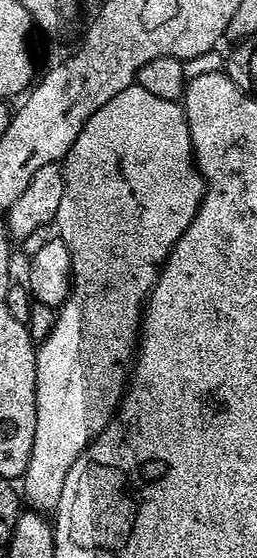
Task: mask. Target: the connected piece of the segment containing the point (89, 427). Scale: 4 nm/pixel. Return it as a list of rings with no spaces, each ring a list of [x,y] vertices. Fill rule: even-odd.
[[[131,86],[127,89],[123,89],[119,93],[115,93],[115,97],[111,97],[111,101],[107,101],[107,105],[103,105],[99,108],[94,115],[87,121],[87,125],[83,125],[83,129],[79,133],[79,137],[75,141],[75,145],[71,145],[71,149],[65,154],[63,160],[63,170],[65,173],[65,188],[63,189],[63,201],[59,201],[59,209],[57,210],[57,217],[55,220],[56,234],[67,245],[67,249],[71,253],[71,273],[73,278],[69,284],[69,296],[65,298],[64,303],[60,307],[56,308],[57,320],[55,325],[47,333],[47,337],[37,347],[37,364],[35,365],[35,445],[31,449],[31,461],[27,461],[27,469],[23,476],[23,484],[25,483],[25,491],[23,487],[23,499],[26,504],[32,510],[42,513],[56,512],[59,505],[59,497],[63,497],[63,481],[67,481],[67,472],[71,469],[71,465],[75,465],[75,457],[79,457],[79,453],[83,453],[83,449],[87,446],[96,435],[103,430],[109,420],[112,419],[116,413],[118,407],[121,405],[121,397],[125,393],[127,386],[127,380],[131,374],[131,368],[133,366],[133,360],[135,358],[135,352],[137,350],[137,344],[139,342],[139,332],[141,329],[141,321],[143,318],[143,308],[145,301],[149,297],[149,291],[153,288],[153,284],[157,282],[158,270],[165,266],[165,259],[171,253],[171,249],[175,245],[175,241],[179,241],[179,237],[183,237],[183,233],[187,229],[187,225],[191,225],[191,221],[195,217],[195,213],[199,209],[199,205],[203,201],[205,196],[205,180],[202,179],[201,174],[197,172],[197,165],[193,162],[193,146],[191,145],[191,133],[189,132],[189,126],[185,120],[185,108],[176,99],[164,99],[163,97],[155,97],[155,93],[147,93],[147,89],[143,89],[139,86]]]

